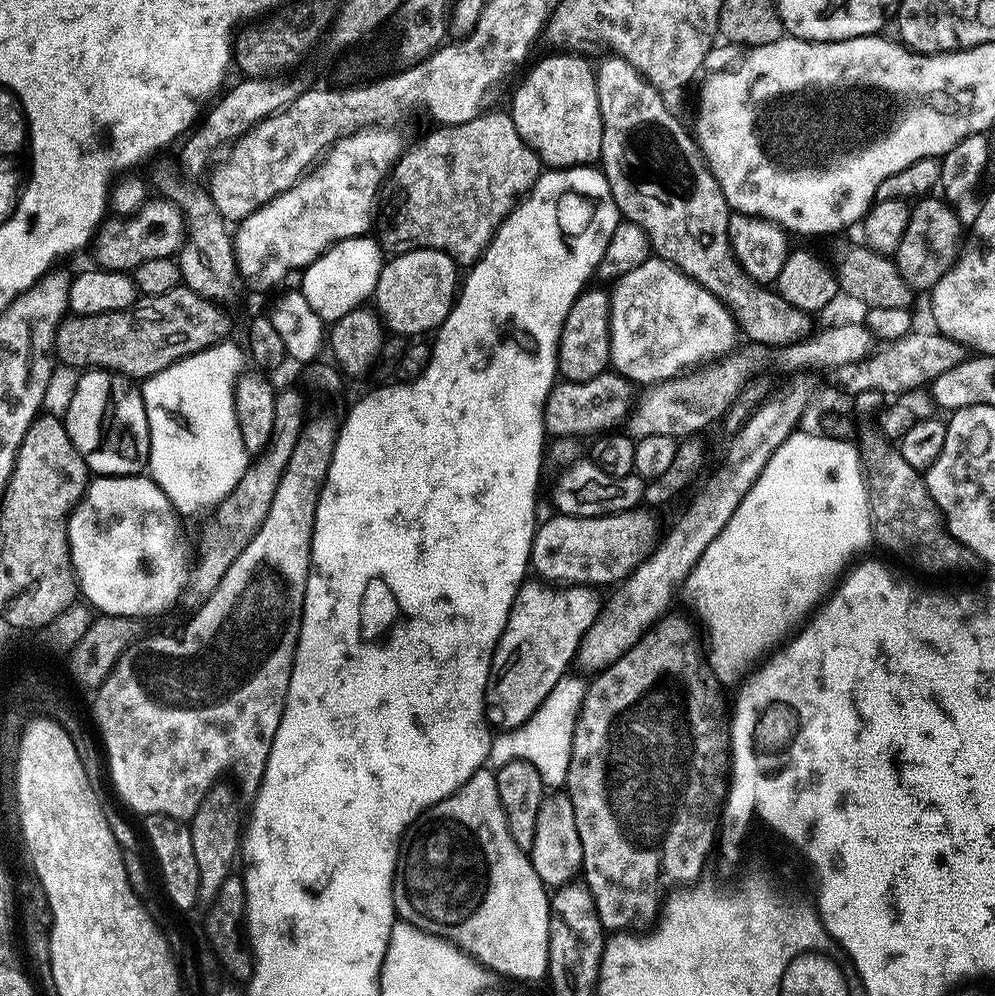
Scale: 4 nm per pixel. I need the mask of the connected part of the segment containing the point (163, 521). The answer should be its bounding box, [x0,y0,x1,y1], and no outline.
[68,474,190,618]

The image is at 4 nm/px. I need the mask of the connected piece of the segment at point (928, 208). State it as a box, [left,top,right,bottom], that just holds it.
[894,198,962,290]

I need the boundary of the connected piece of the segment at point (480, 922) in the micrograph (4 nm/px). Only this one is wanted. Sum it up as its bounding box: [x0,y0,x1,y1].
[396,766,550,980]

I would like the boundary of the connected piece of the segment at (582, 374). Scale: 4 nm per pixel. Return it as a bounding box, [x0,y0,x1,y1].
[558,286,612,384]

